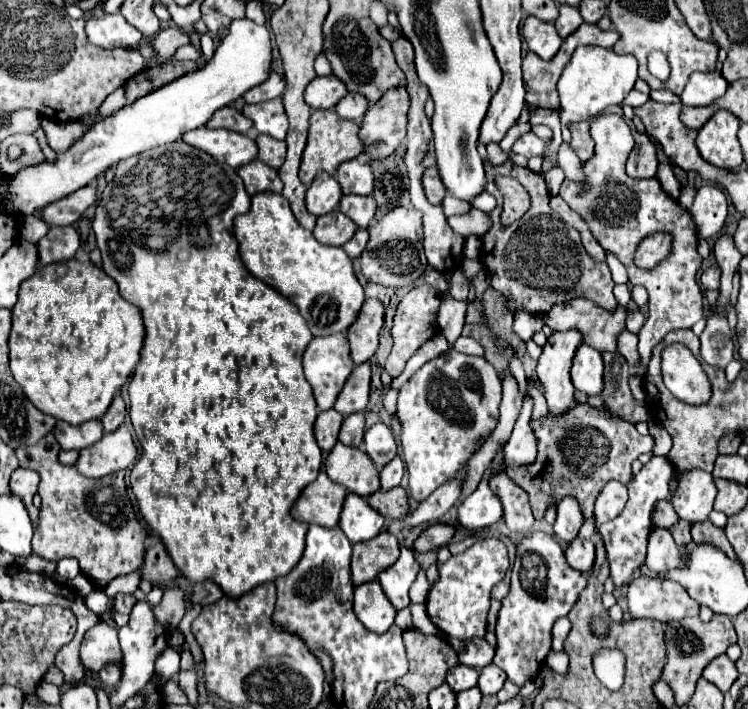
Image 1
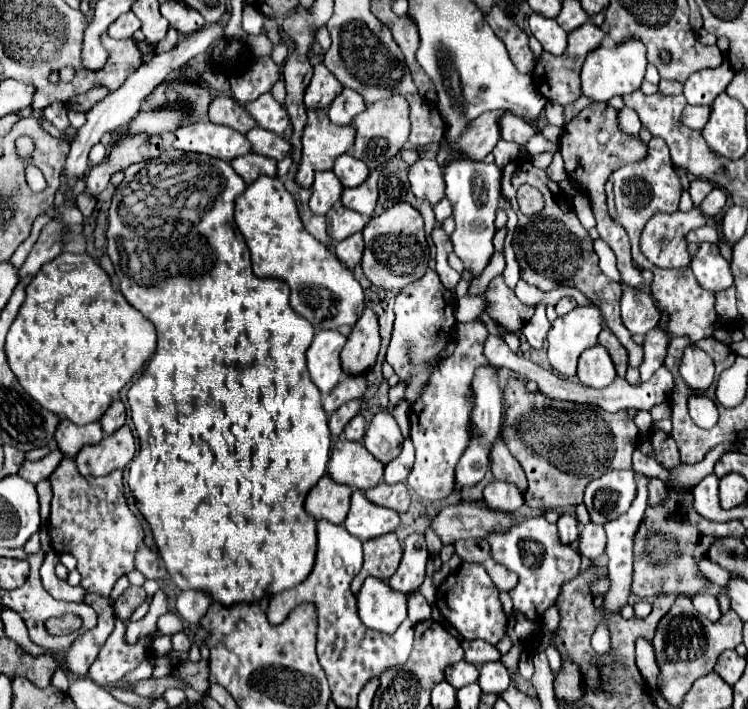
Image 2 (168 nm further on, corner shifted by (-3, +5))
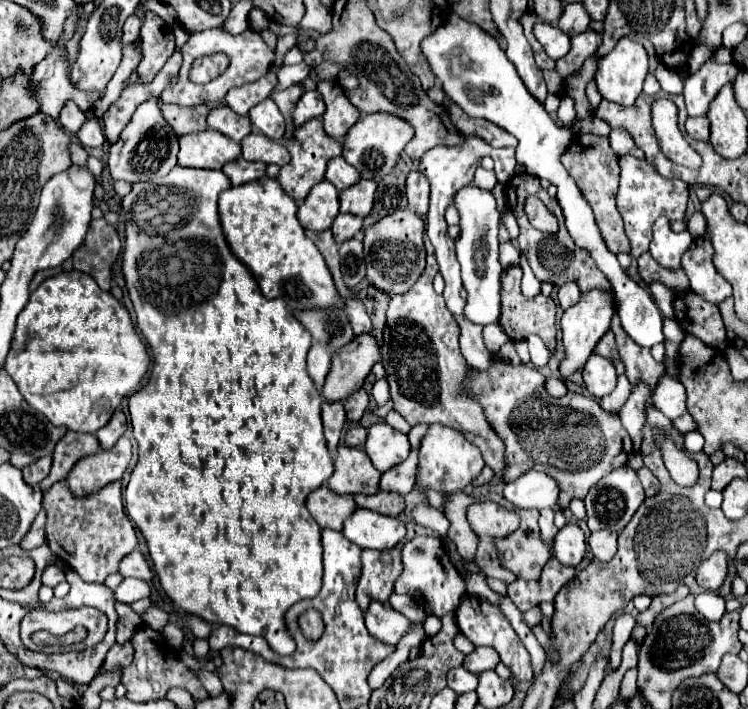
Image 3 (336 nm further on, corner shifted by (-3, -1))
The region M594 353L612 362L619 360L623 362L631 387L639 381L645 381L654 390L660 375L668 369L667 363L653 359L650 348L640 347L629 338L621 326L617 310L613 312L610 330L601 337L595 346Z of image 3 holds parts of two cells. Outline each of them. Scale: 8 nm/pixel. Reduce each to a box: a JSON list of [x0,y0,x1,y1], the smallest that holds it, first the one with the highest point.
[[610,310,668,390],[594,330,620,362]]

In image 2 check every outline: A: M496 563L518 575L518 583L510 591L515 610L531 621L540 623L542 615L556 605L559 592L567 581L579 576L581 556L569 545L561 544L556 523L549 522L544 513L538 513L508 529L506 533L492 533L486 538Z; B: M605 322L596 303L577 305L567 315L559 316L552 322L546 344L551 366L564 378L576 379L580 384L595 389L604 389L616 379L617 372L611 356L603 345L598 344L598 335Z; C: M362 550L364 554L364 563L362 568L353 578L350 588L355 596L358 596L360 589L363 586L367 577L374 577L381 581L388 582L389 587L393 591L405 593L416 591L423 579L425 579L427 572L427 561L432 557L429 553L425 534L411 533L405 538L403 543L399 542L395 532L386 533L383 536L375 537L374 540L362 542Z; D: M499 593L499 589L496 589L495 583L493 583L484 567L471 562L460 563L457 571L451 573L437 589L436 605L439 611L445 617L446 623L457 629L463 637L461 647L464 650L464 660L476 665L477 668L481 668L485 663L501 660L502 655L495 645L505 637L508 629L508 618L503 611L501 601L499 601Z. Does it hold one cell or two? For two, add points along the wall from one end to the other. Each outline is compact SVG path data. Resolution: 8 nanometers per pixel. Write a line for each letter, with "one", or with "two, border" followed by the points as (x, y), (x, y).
A: one
B: two, border (597, 344), (587, 348), (578, 357), (575, 378)
C: two, border (403, 543), (399, 564), (388, 581)
D: two, border (463, 640), (479, 638), (494, 645)

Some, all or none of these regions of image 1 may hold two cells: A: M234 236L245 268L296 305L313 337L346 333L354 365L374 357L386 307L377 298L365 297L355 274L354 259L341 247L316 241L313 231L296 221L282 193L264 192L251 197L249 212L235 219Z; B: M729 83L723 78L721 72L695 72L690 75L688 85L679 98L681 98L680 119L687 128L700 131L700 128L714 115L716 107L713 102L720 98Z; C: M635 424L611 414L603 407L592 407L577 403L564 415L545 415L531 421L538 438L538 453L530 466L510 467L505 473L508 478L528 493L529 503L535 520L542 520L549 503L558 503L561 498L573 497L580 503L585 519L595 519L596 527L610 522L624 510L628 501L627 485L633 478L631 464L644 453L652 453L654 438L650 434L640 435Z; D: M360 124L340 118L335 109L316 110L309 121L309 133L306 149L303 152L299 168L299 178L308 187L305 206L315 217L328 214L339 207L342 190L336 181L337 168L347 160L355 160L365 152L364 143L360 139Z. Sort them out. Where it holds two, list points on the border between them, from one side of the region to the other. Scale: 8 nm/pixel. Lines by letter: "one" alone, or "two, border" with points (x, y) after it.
A: two, border (365, 297), (353, 324), (346, 332)
B: two, border (682, 105), (697, 105), (712, 105)
C: two, border (626, 485), (619, 481), (611, 480), (596, 496), (592, 506), (593, 518)
D: two, border (334, 177), (322, 170), (308, 187)

